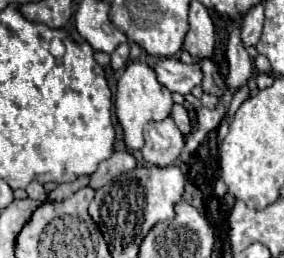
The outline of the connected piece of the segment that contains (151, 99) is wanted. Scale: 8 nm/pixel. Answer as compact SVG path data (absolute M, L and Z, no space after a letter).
M132 62L126 66L124 74L118 80L116 86L116 96L114 96L114 108L116 108L116 120L122 128L124 134L124 142L130 150L142 150L144 146L144 126L148 122L160 122L164 118L168 118L170 108L172 108L172 96L170 90L164 90L164 86L160 86L160 82L156 80L156 74L150 66L146 66L144 62Z

